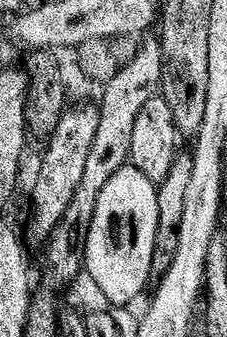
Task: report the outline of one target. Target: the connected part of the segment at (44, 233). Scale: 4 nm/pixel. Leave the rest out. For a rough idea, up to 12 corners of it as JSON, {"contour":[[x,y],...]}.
{"contour":[[70,105],[44,143],[26,243],[54,237],[95,142],[99,109]]}

